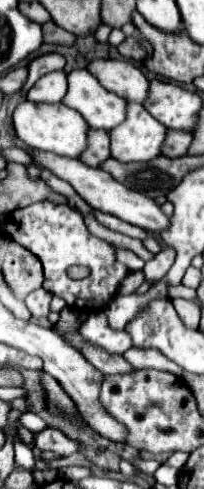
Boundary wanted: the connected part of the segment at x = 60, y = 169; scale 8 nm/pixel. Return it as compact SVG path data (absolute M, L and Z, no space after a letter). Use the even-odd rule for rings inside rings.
M35 150L31 156L37 164L41 164L43 168L49 168L55 176L67 180L75 188L75 192L91 208L95 208L99 212L113 214L113 216L117 216L117 218L121 218L121 220L125 220L133 226L139 226L143 230L149 230L153 234L161 234L163 230L167 230L171 226L171 216L167 216L153 198L149 198L141 192L133 192L131 188L125 188L125 184L113 180L113 176L109 176L109 172L105 172L101 168L91 168L91 166L83 164L81 160L69 160L69 158L63 158L63 156L53 156L49 152L37 152Z

